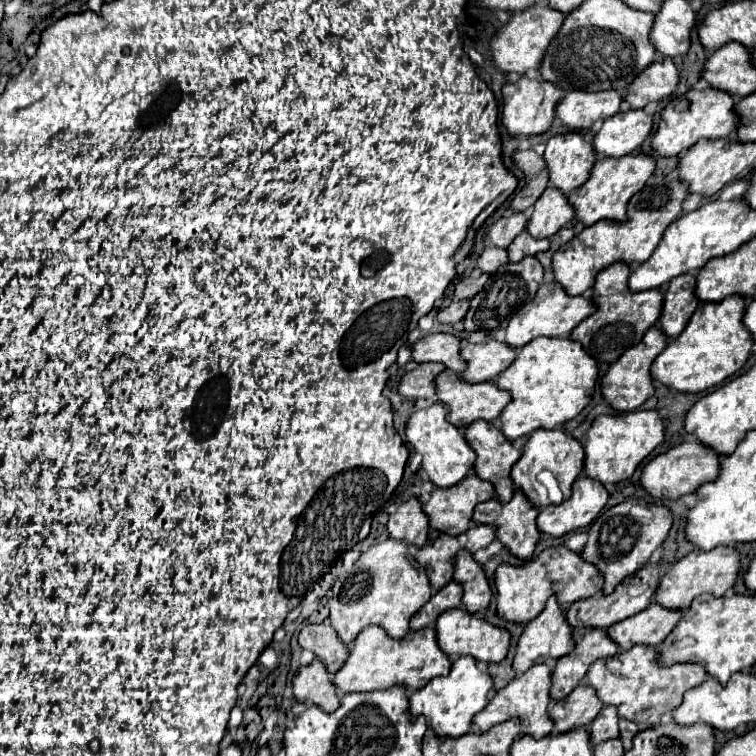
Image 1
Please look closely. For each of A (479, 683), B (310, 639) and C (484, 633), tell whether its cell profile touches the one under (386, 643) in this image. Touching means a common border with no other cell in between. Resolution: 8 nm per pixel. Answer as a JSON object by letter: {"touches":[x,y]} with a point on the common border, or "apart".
{"A":{"touches":[434,677]},"B":{"touches":[343,663]},"C":{"touches":[438,645]}}

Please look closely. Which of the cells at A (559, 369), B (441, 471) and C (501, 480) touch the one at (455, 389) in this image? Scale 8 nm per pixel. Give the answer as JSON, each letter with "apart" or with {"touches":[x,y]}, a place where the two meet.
{"A":{"touches":[508,393]},"B":{"touches":[447,419]},"C":{"touches":[475,421]}}

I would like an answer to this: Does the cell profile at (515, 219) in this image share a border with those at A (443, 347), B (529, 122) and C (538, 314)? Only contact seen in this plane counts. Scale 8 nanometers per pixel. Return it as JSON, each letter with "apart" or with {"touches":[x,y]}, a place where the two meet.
{"A":"apart","B":"apart","C":"apart"}

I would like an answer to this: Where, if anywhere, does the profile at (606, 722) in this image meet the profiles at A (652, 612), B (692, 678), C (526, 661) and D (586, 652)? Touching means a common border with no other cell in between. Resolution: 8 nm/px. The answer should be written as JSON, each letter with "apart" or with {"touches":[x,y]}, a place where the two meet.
{"A":"apart","B":{"touches":[615,708]},"C":"apart","D":"apart"}

